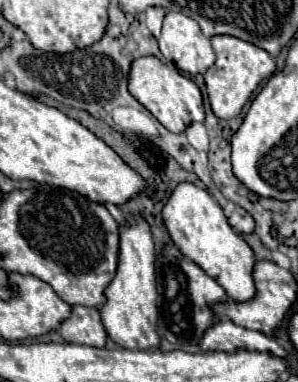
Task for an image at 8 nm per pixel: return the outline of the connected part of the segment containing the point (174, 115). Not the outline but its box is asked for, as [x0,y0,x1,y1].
[128,56,204,132]

